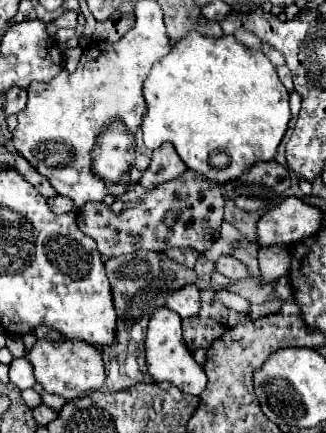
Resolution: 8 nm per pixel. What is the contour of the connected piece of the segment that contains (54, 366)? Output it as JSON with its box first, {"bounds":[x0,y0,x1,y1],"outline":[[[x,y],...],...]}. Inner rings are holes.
{"bounds":[26,339,106,399],"outline":[[[38,339],[34,347],[28,351],[26,359],[34,365],[36,381],[48,393],[62,395],[64,399],[78,399],[84,391],[98,391],[106,379],[102,353],[94,345],[86,345],[86,341],[80,339]]]}

